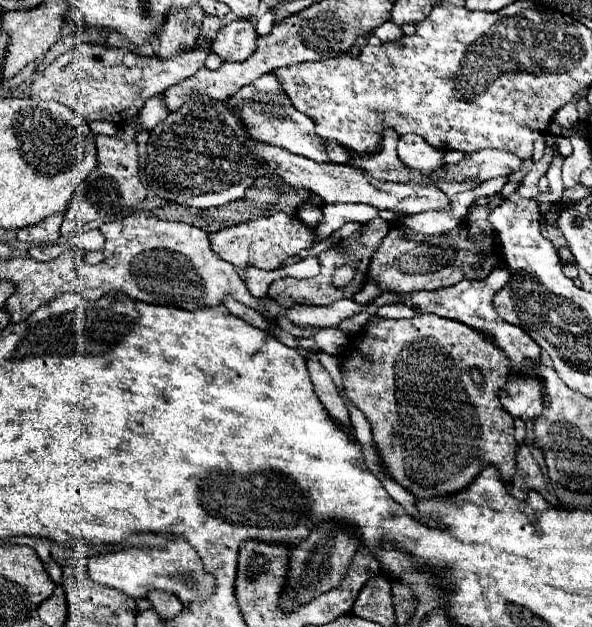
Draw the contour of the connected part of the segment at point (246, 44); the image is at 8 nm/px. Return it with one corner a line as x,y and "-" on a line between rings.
235,21
217,31
211,51
217,53
225,63
241,63
251,57
257,49
257,33
249,21

